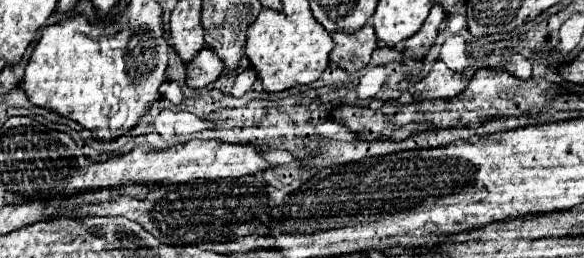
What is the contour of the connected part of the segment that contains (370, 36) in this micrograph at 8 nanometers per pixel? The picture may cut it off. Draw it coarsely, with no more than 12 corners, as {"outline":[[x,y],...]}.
{"outline":[[371,25],[337,31],[331,61],[347,71],[363,69],[377,47]]}

